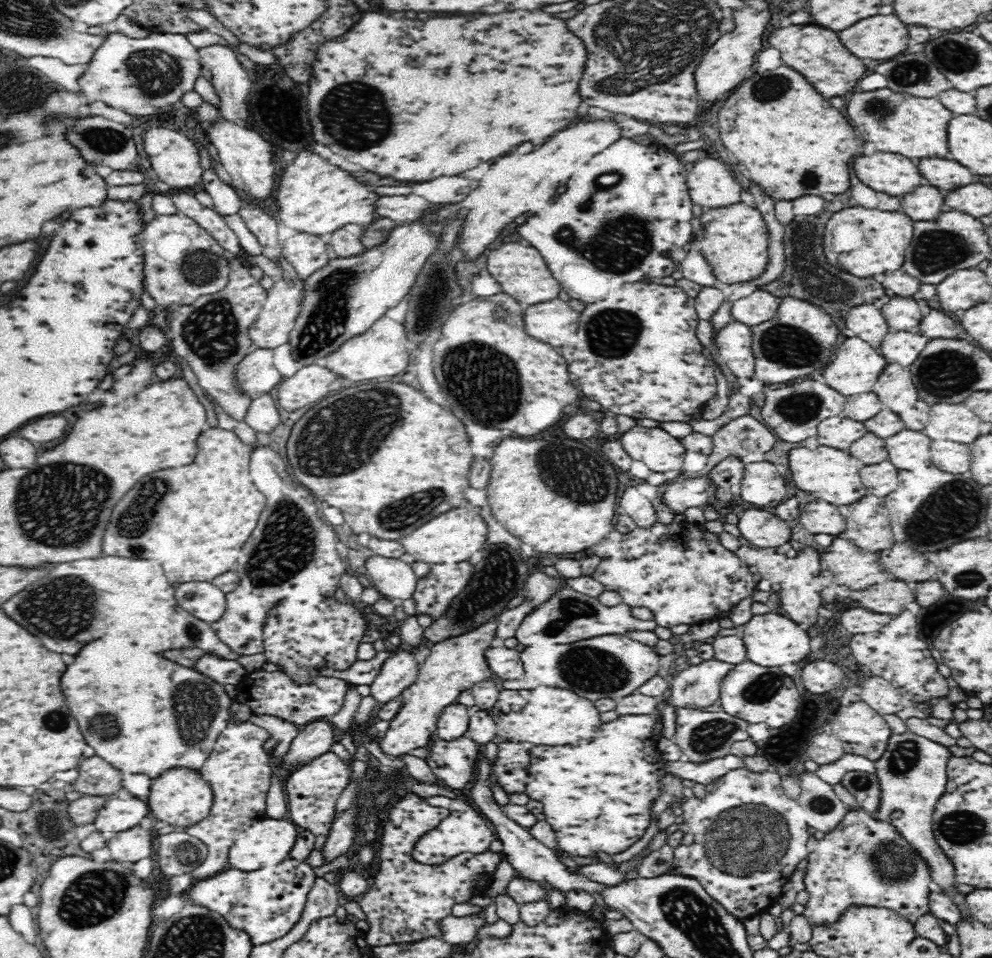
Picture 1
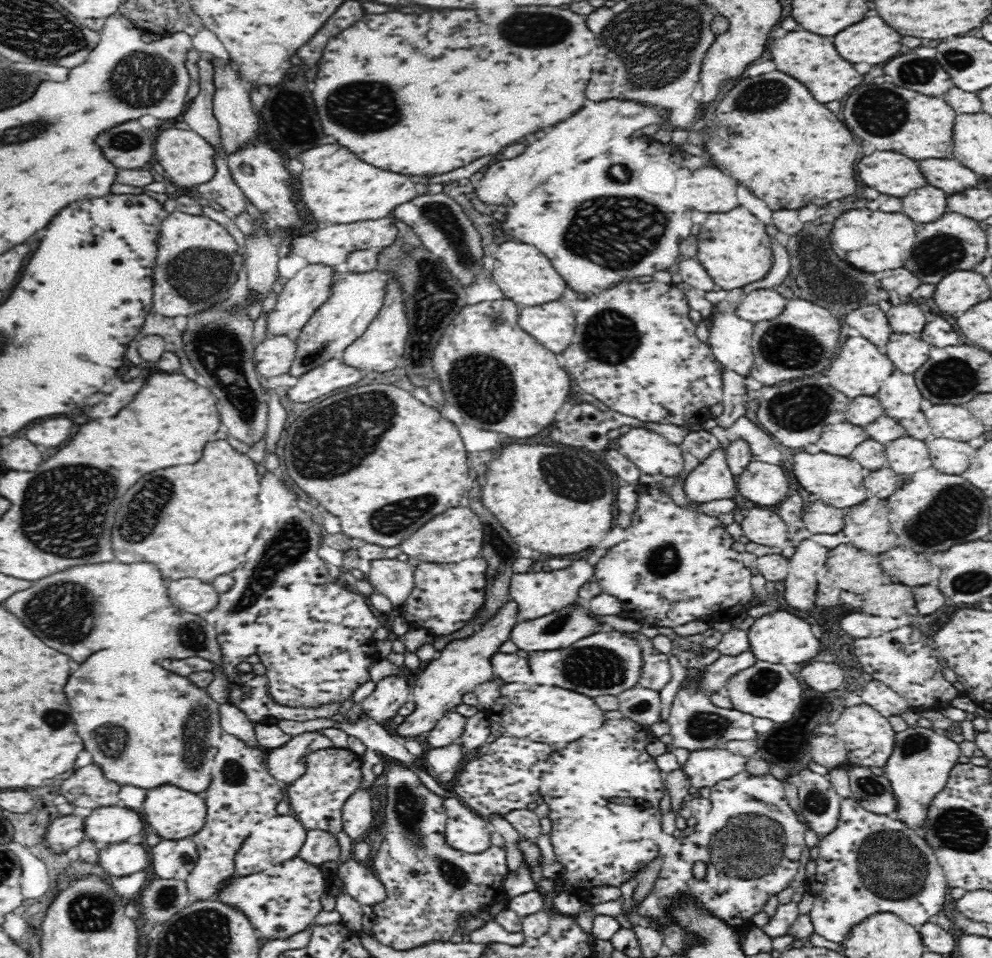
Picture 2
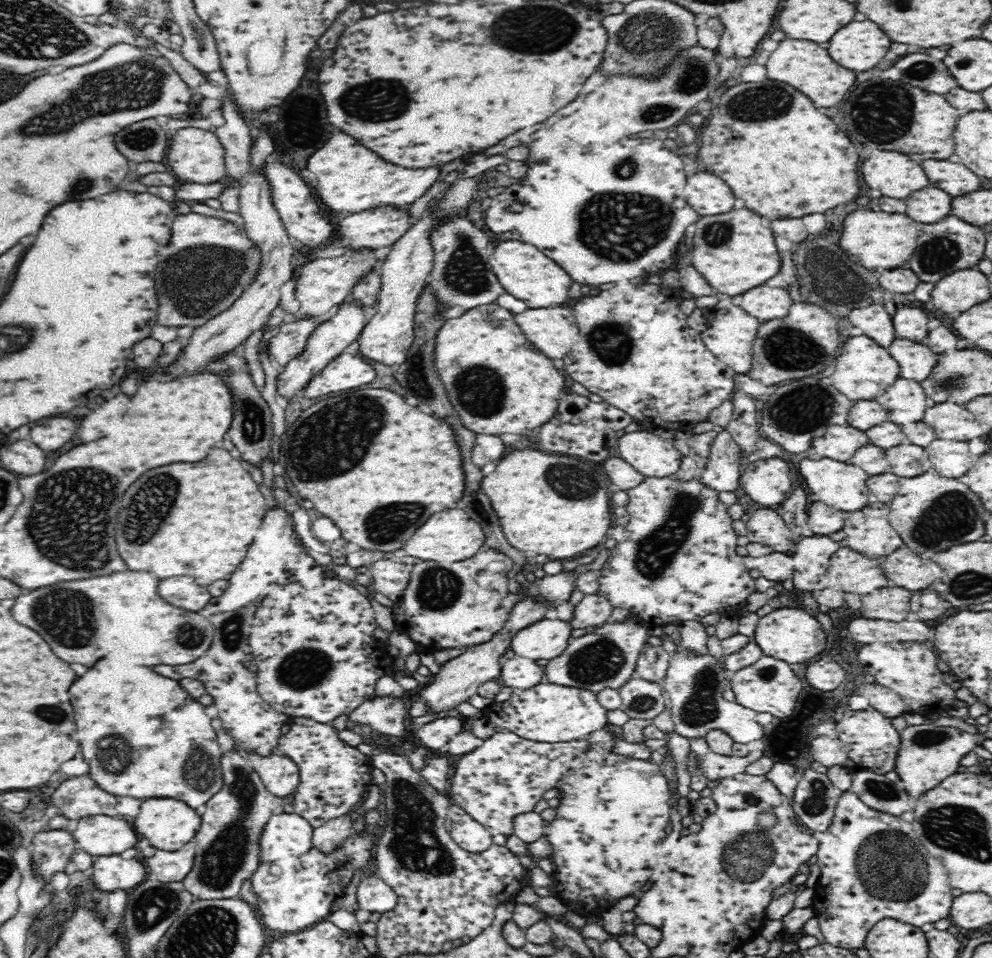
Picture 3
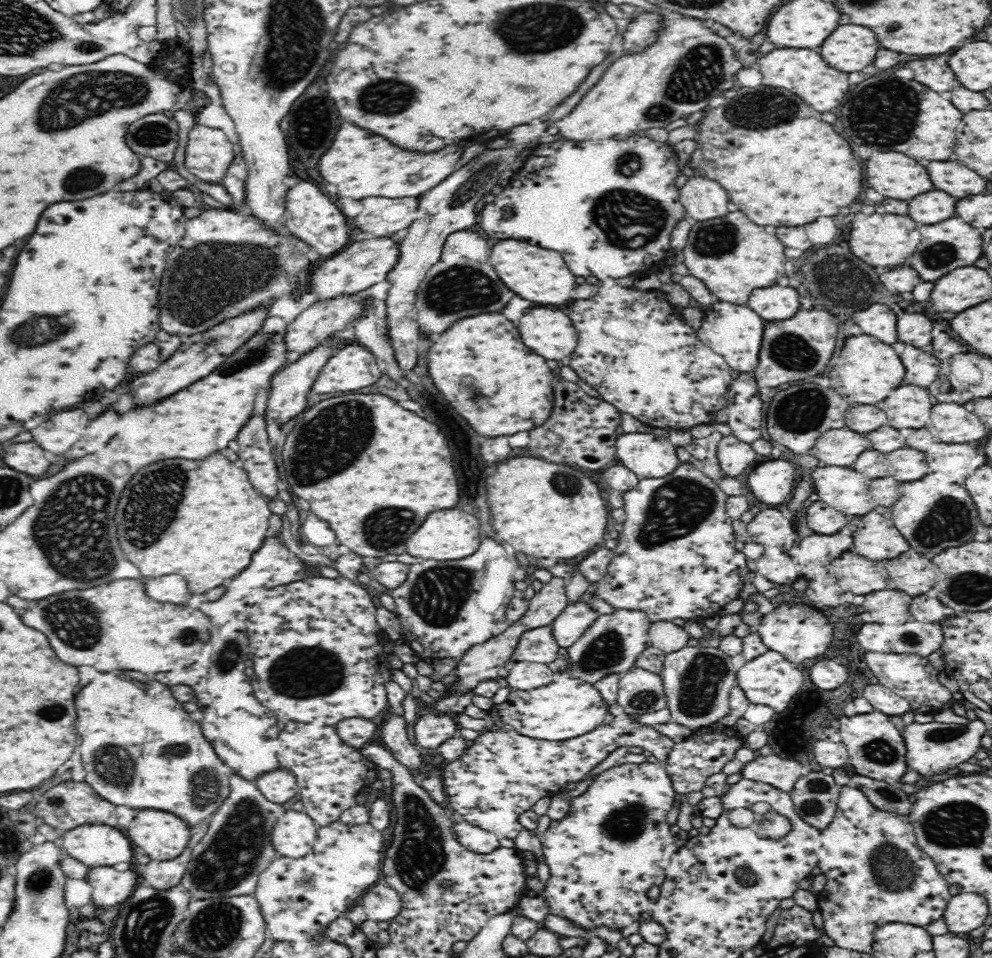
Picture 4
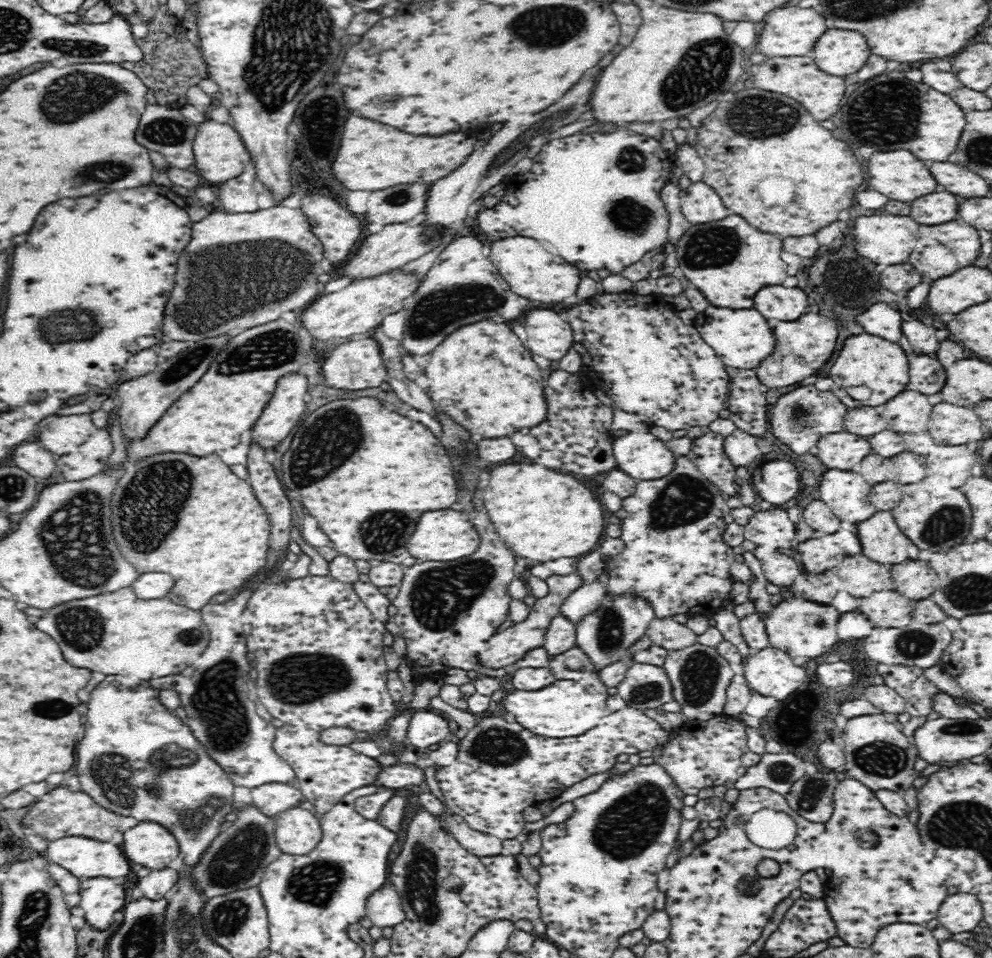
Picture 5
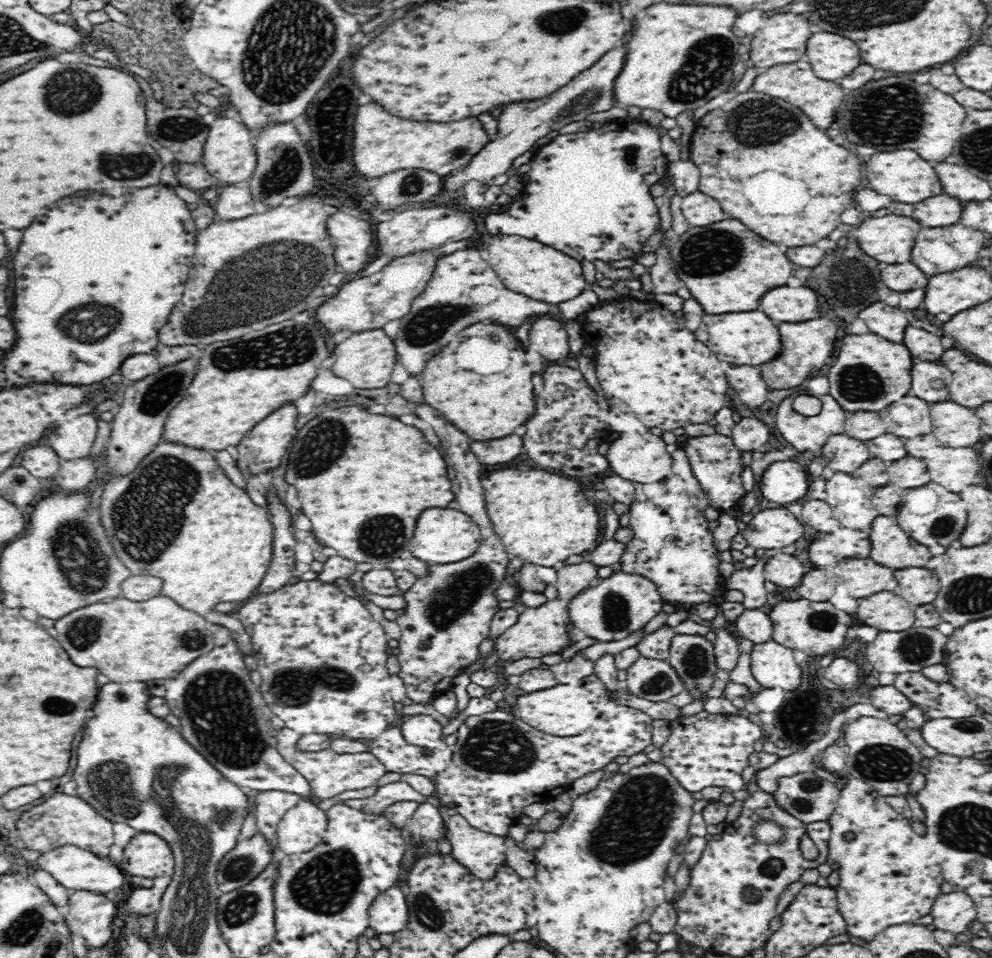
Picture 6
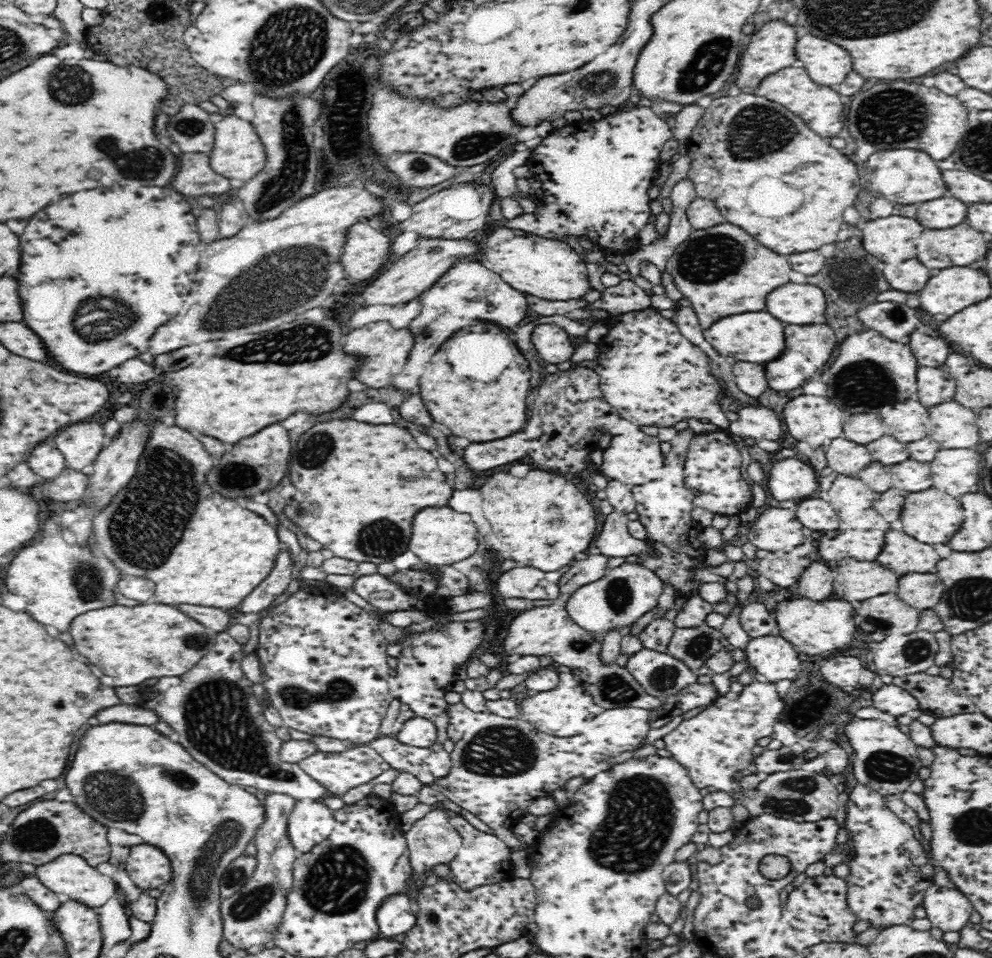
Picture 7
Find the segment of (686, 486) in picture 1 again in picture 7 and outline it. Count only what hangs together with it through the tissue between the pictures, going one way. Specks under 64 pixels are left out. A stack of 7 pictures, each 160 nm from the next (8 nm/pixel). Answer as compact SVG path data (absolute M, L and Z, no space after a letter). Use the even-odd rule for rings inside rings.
M745 406L737 412L737 420L730 423L729 430L744 438L754 440L778 440L782 434L782 422L776 413L766 407Z

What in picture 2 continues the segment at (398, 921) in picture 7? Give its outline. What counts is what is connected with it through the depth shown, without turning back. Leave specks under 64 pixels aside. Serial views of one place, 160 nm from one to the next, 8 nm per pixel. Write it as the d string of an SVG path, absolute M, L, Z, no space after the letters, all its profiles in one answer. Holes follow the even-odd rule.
M354 858L339 867L337 876L348 894L360 904L372 906L386 898L386 889L378 877Z

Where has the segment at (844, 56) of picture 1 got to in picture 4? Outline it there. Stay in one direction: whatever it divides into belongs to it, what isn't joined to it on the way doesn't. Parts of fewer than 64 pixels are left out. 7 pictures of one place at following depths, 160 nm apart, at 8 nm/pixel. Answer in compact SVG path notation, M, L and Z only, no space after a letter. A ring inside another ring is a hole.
M776 48L759 58L759 69L763 75L762 84L783 89L806 100L818 112L830 112L838 108L849 91L848 73L832 68L814 48Z

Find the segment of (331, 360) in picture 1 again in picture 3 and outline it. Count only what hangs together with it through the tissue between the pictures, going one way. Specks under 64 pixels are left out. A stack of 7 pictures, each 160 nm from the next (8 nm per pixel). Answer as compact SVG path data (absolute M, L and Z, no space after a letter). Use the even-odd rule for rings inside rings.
M424 214L391 247L386 260L380 266L381 286L377 297L376 315L363 329L358 338L360 356L386 366L400 366L407 358L414 340L414 318L418 294L422 292L433 269L434 249L430 245L430 230L438 219Z

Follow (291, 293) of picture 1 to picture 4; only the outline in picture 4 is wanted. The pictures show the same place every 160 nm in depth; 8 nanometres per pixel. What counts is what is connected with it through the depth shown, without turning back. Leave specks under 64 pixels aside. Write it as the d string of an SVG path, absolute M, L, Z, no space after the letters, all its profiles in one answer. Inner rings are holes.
M391 237L372 238L350 243L339 253L328 257L314 266L310 272L310 293L314 293L314 303L327 301L337 296L352 295L386 280L393 266L398 262L398 242Z

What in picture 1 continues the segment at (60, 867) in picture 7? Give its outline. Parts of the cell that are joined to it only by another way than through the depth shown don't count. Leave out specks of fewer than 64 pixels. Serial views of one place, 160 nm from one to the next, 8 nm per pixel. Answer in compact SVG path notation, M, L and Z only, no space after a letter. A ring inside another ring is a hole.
M112 797L104 804L95 819L96 829L104 834L112 835L137 826L148 814L148 802L132 797L121 800Z

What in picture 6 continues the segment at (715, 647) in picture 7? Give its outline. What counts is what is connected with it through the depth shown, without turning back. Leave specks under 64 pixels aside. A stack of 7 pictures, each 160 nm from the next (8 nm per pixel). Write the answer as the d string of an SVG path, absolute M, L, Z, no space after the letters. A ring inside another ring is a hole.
M675 634L668 661L682 680L684 691L704 704L710 698L706 693L718 683L714 675L720 670L712 638Z

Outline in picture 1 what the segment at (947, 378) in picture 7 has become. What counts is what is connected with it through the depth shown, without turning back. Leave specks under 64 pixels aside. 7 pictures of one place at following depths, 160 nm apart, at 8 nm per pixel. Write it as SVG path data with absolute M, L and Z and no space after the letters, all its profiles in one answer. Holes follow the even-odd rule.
M890 330L884 336L878 352L887 362L898 363L908 367L918 359L929 341L926 336L904 330Z

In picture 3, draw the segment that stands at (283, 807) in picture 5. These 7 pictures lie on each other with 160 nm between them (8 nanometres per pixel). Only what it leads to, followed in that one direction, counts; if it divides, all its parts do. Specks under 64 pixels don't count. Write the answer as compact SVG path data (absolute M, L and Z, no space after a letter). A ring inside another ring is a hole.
M251 750L244 753L270 793L284 797L296 792L300 782L299 768L289 756L274 753L260 756Z

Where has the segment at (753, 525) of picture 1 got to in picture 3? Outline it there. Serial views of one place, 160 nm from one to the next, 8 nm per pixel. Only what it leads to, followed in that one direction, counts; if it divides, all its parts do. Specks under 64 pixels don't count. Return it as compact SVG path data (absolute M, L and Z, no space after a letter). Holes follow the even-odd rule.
M760 508L745 522L749 542L778 546L786 538L786 522L775 510Z

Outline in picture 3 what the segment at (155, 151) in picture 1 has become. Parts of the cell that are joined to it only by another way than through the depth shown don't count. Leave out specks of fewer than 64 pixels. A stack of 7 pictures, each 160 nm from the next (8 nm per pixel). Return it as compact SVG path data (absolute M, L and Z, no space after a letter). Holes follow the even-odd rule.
M187 127L173 132L166 148L164 163L176 178L189 184L216 183L226 178L224 147L213 131Z

